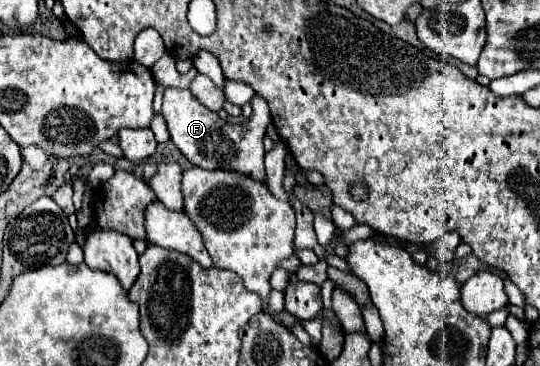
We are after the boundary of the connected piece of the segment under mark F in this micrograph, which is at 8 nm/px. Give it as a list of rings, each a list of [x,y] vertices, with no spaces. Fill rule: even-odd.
[[[174,87],[166,89],[164,103],[162,103],[162,115],[168,123],[170,139],[192,165],[210,169],[210,171],[212,169],[236,171],[266,183],[262,139],[264,139],[266,127],[270,125],[270,109],[260,95],[254,95],[252,109],[254,113],[250,121],[242,125],[230,125],[222,121],[216,111],[210,111],[208,107],[204,107],[188,89],[174,89]]]

